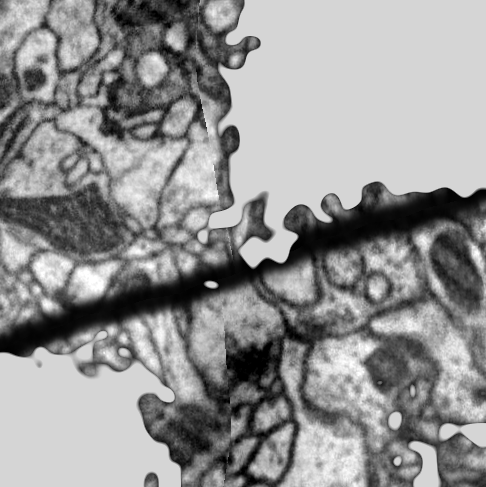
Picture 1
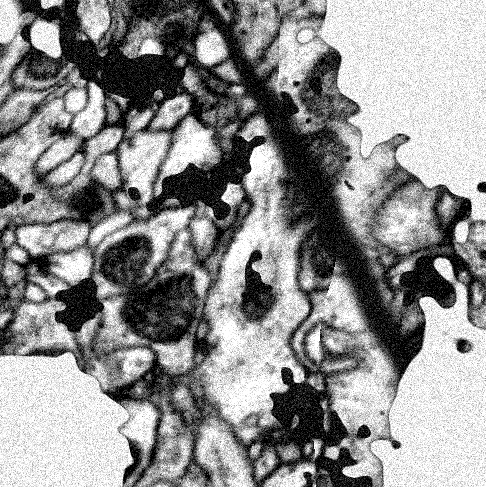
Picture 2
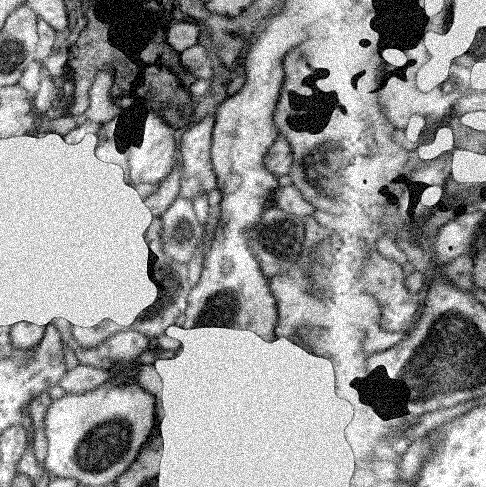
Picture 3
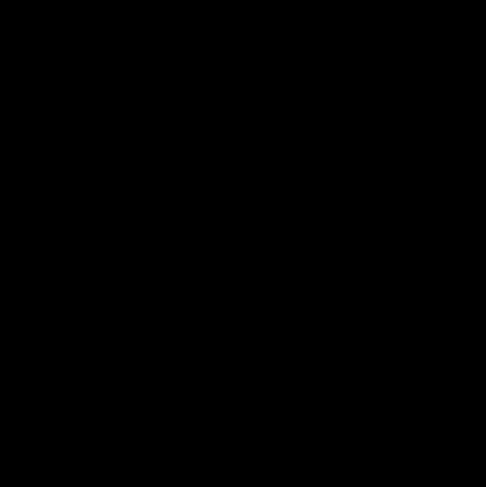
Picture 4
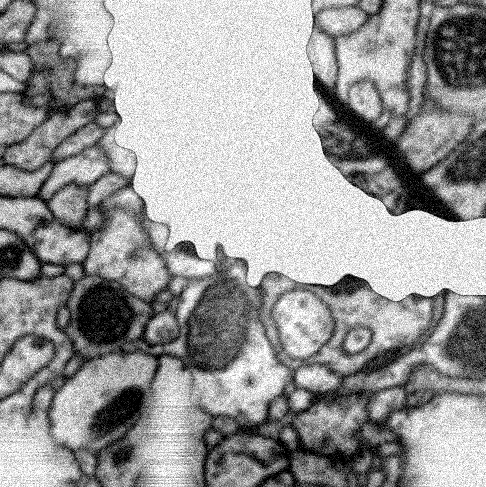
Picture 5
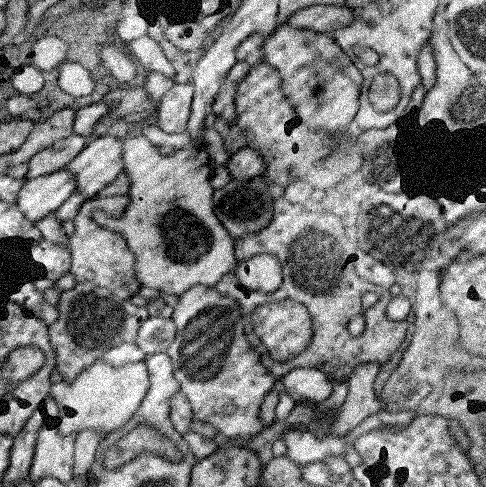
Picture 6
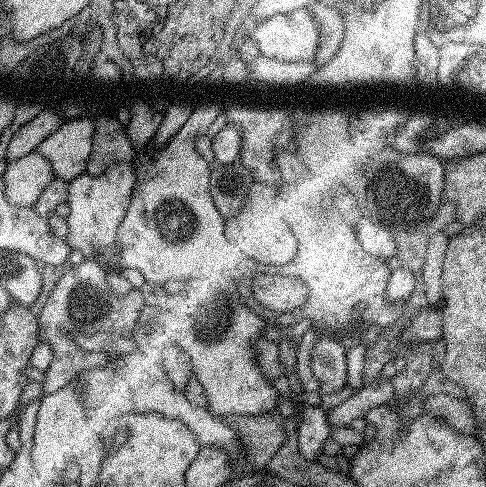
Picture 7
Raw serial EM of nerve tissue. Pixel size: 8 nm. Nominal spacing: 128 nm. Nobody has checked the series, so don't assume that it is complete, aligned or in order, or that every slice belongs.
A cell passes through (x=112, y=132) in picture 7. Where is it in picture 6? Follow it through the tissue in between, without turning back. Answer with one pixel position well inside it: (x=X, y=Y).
(x=120, y=188)

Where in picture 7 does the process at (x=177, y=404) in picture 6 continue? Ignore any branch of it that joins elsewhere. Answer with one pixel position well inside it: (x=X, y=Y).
(x=177, y=365)

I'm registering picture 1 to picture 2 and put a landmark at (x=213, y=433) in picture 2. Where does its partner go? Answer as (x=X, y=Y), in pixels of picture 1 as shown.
(x=186, y=404)

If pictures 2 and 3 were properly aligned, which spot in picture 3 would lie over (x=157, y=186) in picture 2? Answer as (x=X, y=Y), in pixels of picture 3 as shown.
(x=140, y=174)

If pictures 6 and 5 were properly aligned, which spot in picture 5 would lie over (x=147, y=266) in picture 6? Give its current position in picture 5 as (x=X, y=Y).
(x=157, y=258)

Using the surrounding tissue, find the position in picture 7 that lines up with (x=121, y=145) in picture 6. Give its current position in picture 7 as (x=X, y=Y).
(x=118, y=114)

